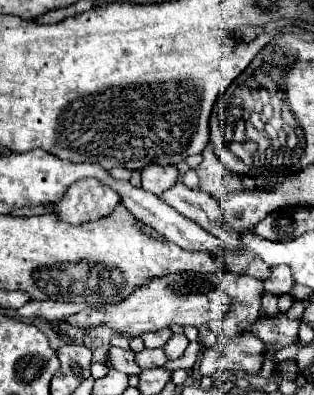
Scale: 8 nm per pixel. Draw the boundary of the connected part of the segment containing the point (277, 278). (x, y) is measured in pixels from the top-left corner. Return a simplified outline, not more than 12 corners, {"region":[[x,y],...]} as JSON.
{"region":[[286,265],[272,269],[264,289],[274,295],[288,293],[294,279]]}

